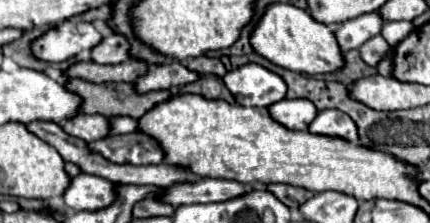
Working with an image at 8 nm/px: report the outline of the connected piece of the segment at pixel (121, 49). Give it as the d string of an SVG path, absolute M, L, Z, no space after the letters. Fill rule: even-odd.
M107 32L103 42L93 48L91 58L97 64L121 64L131 58L131 44L123 34Z

